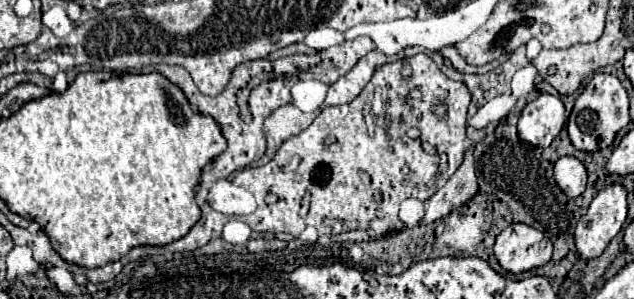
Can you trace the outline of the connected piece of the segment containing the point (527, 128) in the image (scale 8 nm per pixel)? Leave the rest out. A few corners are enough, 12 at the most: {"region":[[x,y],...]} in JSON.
{"region":[[541,94],[519,116],[519,138],[549,146],[567,116],[559,96]]}

